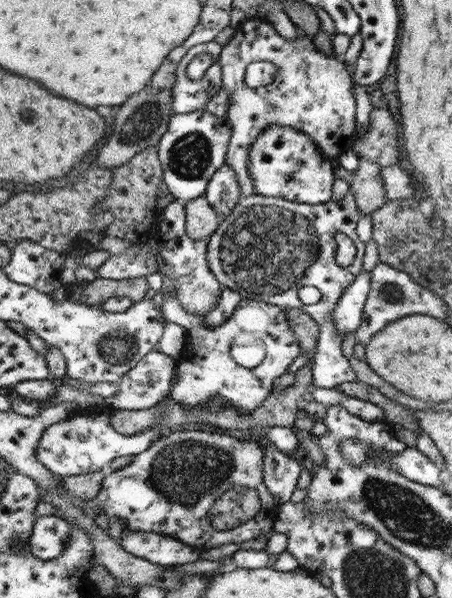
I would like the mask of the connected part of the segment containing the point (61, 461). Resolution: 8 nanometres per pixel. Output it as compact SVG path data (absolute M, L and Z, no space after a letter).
M94 410L64 420L50 427L42 433L35 449L37 460L47 467L52 473L61 475L63 478L76 473L92 473L102 469L108 469L109 464L116 457L122 455L138 455L152 447L160 437L169 432L170 426L156 424L142 433L126 436L118 433L109 420L112 411Z

